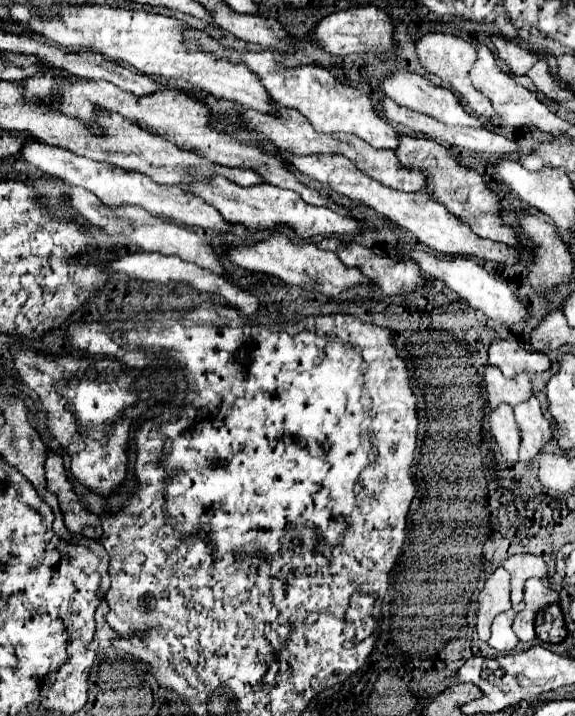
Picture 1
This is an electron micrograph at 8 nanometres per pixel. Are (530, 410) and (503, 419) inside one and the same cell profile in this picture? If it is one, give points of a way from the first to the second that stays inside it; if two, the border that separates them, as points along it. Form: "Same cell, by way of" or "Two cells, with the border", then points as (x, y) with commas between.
Two cells, with the border (513, 406), (515, 419), (516, 422), (519, 424), (519, 429), (521, 430), (522, 435), (522, 443), (520, 444), (520, 449), (518, 452), (518, 462)

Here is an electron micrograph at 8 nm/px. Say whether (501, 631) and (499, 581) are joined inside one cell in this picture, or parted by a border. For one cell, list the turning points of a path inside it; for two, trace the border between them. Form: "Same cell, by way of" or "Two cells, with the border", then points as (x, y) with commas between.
Two cells, with the border (488, 642), (495, 617), (511, 609), (512, 605)

